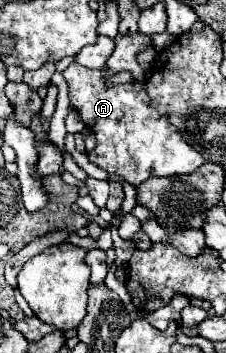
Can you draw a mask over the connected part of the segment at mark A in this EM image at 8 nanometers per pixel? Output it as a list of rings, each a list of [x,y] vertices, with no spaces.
[[[71,64],[63,72],[69,84],[69,98],[83,122],[95,130],[97,146],[87,154],[89,162],[109,174],[117,174],[139,186],[153,176],[181,176],[195,172],[205,160],[157,110],[151,110],[143,84],[119,84],[105,88],[103,70],[83,70]]]

